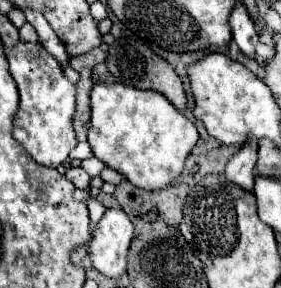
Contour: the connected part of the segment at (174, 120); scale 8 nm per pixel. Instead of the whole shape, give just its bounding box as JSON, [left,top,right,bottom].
[87,84,197,190]

